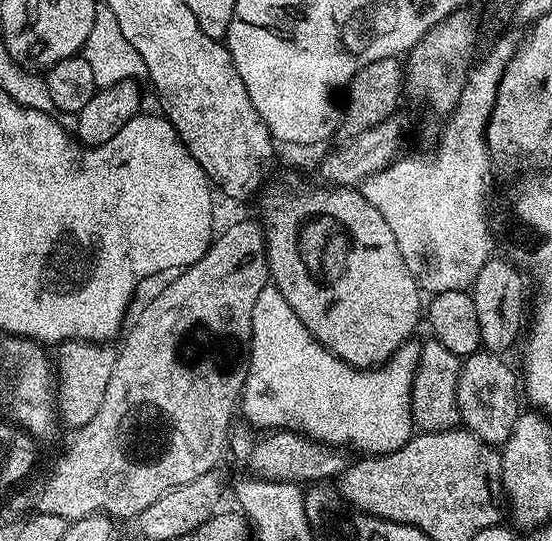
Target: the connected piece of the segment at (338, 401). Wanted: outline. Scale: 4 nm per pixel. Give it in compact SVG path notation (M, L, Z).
M267 285L258 294L254 304L252 352L250 369L244 382L244 392L240 394L239 410L256 427L294 431L339 447L360 451L361 456L385 455L402 449L414 434L412 421L412 386L416 376L416 366L420 363L421 344L416 341L403 343L390 358L379 367L361 369L350 366L326 348L298 321L298 313L286 305L282 293L276 286Z

